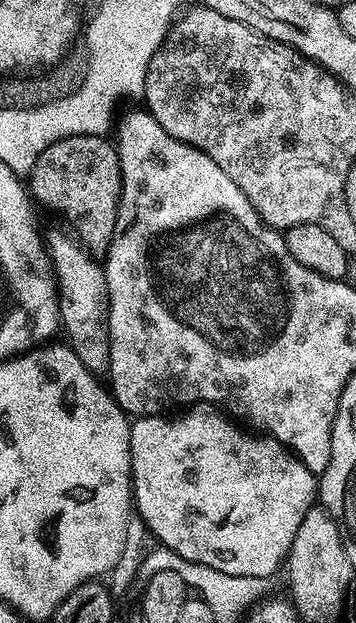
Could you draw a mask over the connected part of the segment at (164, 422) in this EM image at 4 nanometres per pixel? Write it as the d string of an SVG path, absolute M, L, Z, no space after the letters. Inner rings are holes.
M192 406L176 415L180 414L181 416L176 416L173 420L167 420L169 417L161 414L159 416L142 416L131 421L130 454L132 455L132 490L135 511L144 519L145 526L160 539L157 541L163 547L174 550L174 554L178 554L190 562L210 566L214 570L222 570L222 574L275 577L275 572L279 568L281 571L282 565L288 559L288 551L294 542L294 534L298 534L298 526L302 526L302 518L306 518L306 514L317 503L317 477L309 472L306 465L288 451L283 444L278 443L267 434L253 434L251 431L245 430L239 423L229 419L219 407Z

